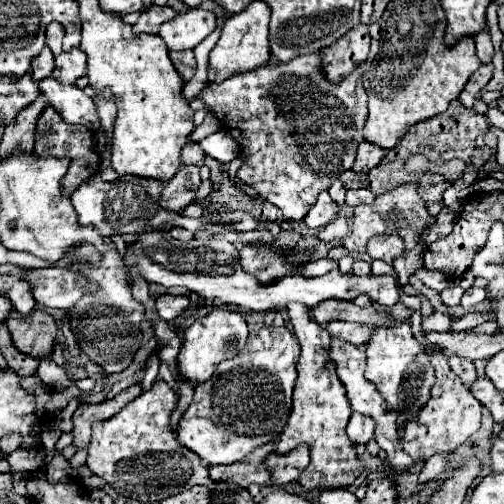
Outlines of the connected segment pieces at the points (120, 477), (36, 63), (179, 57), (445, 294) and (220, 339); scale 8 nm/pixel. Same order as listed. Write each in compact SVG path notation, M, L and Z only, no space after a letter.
M157 379L149 391L143 391L117 415L95 421L91 427L91 443L87 447L89 469L103 477L117 493L137 501L161 501L187 491L193 485L209 485L207 463L191 449L183 447L169 429L169 415L175 403L175 391L165 381Z
M45 45L43 51L37 57L33 57L33 61L31 61L31 77L35 81L41 81L45 77L51 77L51 71L53 71L53 53Z
M173 51L169 55L171 55L171 61L173 61L177 73L181 75L181 79L189 81L195 75L195 57L193 57L193 51Z
M453 287L453 289L441 291L441 299L443 299L443 303L447 307L457 307L459 301L461 301L461 297L463 297L463 289L461 287Z
M215 305L207 315L195 319L193 325L189 329L185 329L185 333L183 333L183 345L181 345L181 353L179 353L181 377L191 383L207 381L223 359L235 357L239 353L239 349L243 349L247 335L249 335L249 329L247 329L247 321L245 321L243 313L225 311L223 307Z

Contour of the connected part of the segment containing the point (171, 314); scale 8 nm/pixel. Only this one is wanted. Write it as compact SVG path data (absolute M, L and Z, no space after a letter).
M165 293L157 299L157 313L163 321L171 321L171 319L179 317L187 307L189 307L189 297Z

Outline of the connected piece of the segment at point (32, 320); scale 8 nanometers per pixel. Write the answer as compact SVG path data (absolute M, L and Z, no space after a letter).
M35 309L31 315L19 315L17 311L11 311L5 319L5 325L21 353L33 357L45 357L51 353L57 337L57 325L55 319L43 309Z

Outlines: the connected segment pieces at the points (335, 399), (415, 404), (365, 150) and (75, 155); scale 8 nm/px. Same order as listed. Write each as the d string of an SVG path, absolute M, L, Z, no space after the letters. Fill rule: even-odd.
M289 303L287 311L293 323L293 333L301 343L301 357L297 363L299 377L293 391L291 419L287 421L287 427L279 439L277 451L291 451L301 441L305 441L311 447L311 463L299 477L301 485L305 485L307 489L347 487L361 475L361 467L357 461L355 445L345 435L345 427L351 417L351 405L345 395L345 385L337 377L335 361L331 361L329 357L331 335L327 335L321 325L311 321L303 303Z
M401 301L387 307L381 303L373 303L377 311L383 313L393 313L395 321L401 321L391 327L375 327L369 341L367 341L367 369L365 377L377 385L379 393L383 399L389 403L391 409L395 411L419 411L423 403L429 399L429 389L433 385L433 367L429 363L429 355L417 345L413 333L411 333L411 315L413 311L403 305ZM425 371L425 375L423 375ZM425 381L425 383L423 383Z
M363 141L363 143L359 143L353 171L371 171L373 167L379 165L379 161L383 157L385 157L385 151L383 149L379 149L377 145L373 145L369 141Z
M47 105L41 113L41 117L37 119L37 125L35 125L35 147L33 147L35 155L43 155L45 159L49 157L65 157L69 159L69 169L67 173L63 175L63 191L61 195L69 197L77 187L79 183L83 183L85 179L89 179L91 175L95 175L99 169L101 169L101 159L95 151L95 139L93 139L93 131L87 129L87 127L81 127L81 125L69 125L61 119L61 115L51 107Z

